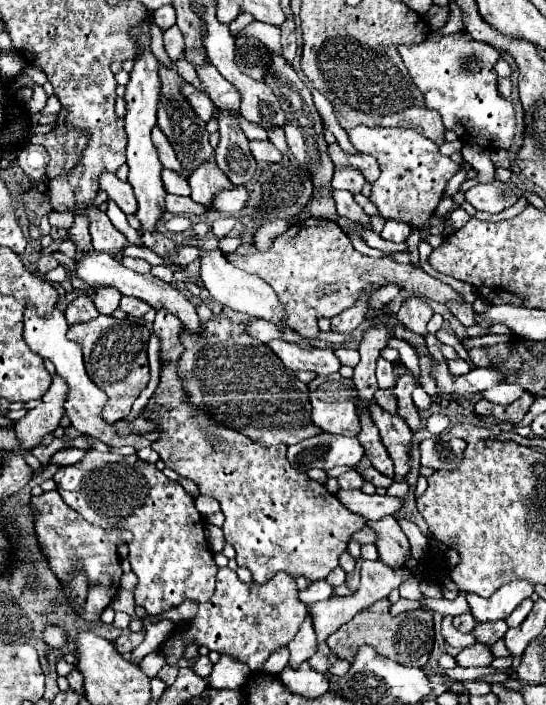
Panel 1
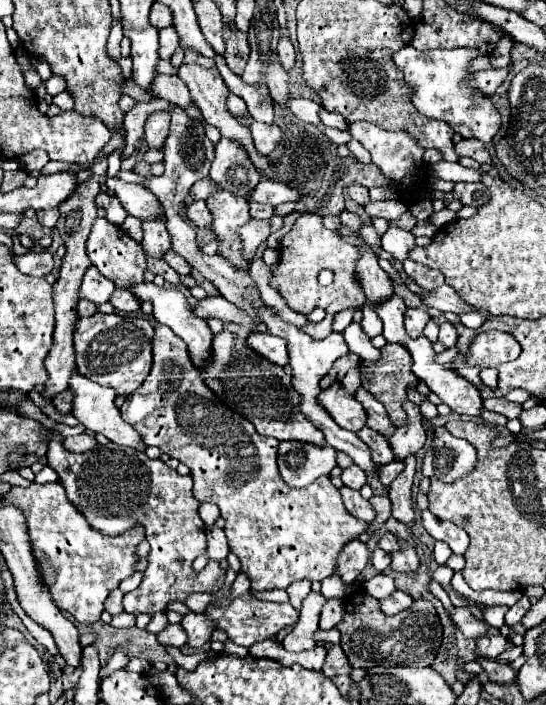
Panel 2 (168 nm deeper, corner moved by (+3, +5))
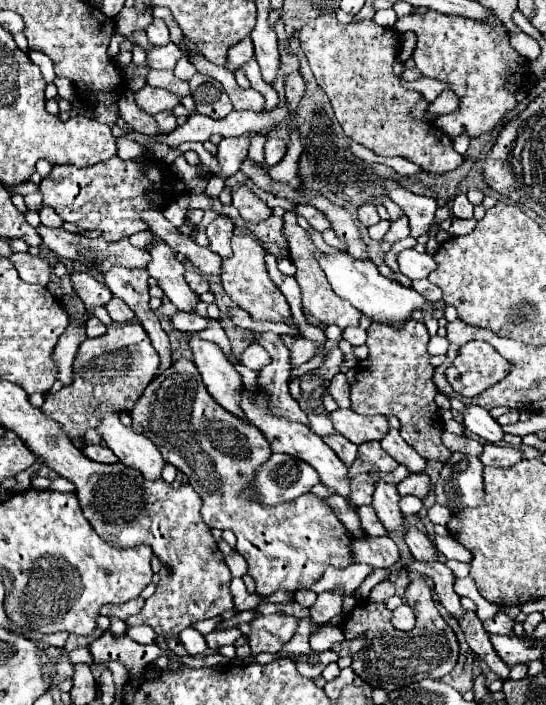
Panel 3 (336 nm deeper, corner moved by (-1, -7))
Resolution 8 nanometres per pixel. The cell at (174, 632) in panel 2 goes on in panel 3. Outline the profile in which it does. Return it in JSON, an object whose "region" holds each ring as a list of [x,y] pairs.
{"region":[[[186,628],[186,632],[182,632],[182,636],[180,636],[180,642],[190,656],[202,654],[208,648],[204,642],[204,636],[200,632],[196,632],[194,628]]]}

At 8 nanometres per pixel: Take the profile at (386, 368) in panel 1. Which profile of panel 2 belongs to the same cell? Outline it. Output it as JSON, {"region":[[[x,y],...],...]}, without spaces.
{"region":[[[352,322],[342,334],[350,352],[358,354],[362,360],[378,360],[380,352],[370,344],[370,338],[366,336],[366,332],[362,332],[362,326],[358,322]]]}

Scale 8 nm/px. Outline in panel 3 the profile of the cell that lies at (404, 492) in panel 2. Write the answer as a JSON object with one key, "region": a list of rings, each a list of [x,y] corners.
{"region":[[[408,528],[406,534],[404,534],[404,540],[412,552],[412,556],[416,560],[424,560],[424,562],[430,562],[430,560],[436,560],[436,550],[434,550],[434,544],[428,540],[428,536],[424,532],[420,532],[418,528]]]}

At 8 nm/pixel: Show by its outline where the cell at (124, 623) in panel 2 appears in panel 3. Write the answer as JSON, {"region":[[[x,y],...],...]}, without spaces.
{"region":[[[130,626],[130,628],[126,630],[126,634],[128,634],[132,640],[142,642],[142,644],[150,644],[150,642],[156,640],[154,630],[148,628],[148,626]]]}

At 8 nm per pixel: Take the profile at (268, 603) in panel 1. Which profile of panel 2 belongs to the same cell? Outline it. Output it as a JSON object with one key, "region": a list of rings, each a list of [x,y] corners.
{"region":[[[222,588],[220,592],[214,594],[214,602],[210,604],[212,608],[206,610],[206,614],[216,622],[218,630],[224,630],[228,634],[230,640],[234,640],[238,646],[246,646],[250,648],[256,642],[274,638],[280,630],[284,630],[286,626],[292,626],[298,622],[298,610],[292,604],[274,604],[274,602],[262,602],[258,598],[254,598],[252,592],[246,592],[240,598],[234,598],[230,602],[228,608],[218,608],[216,602],[220,598],[228,598],[230,596],[230,588]]]}

